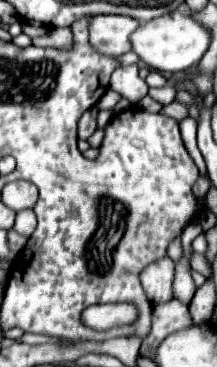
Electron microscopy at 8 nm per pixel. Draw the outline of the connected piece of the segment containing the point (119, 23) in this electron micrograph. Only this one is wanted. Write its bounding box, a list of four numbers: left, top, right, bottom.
[89,16,139,56]

